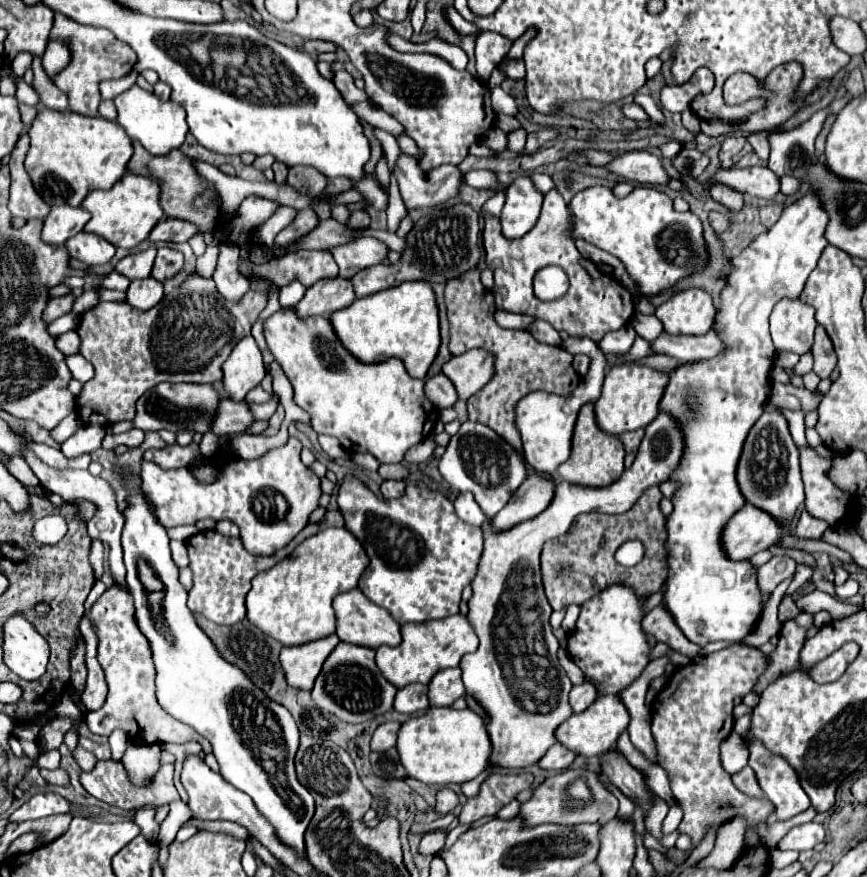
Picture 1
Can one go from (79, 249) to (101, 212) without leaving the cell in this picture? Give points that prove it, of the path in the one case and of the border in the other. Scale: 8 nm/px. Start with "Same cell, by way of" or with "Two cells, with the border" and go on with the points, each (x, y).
Two cells, with the border (84, 230), (88, 233), (95, 233), (100, 235), (100, 237), (104, 237), (104, 239), (107, 239), (117, 248)

